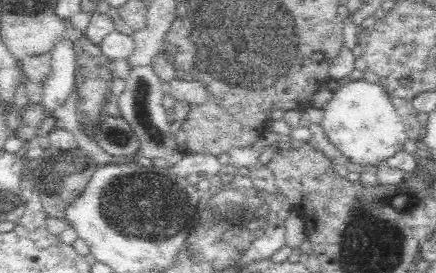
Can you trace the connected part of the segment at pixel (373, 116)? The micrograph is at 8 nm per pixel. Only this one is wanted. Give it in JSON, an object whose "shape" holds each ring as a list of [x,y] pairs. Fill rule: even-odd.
{"shape":[[[362,78],[355,81],[349,80],[342,88],[338,88],[330,102],[324,106],[321,125],[329,141],[336,146],[352,164],[360,164],[360,166],[378,164],[378,162],[382,162],[382,160],[388,160],[388,158],[394,156],[396,152],[405,150],[404,142],[406,142],[407,139],[405,124],[402,122],[400,116],[398,116],[394,105],[392,105],[391,98],[379,82],[371,83]]]}

